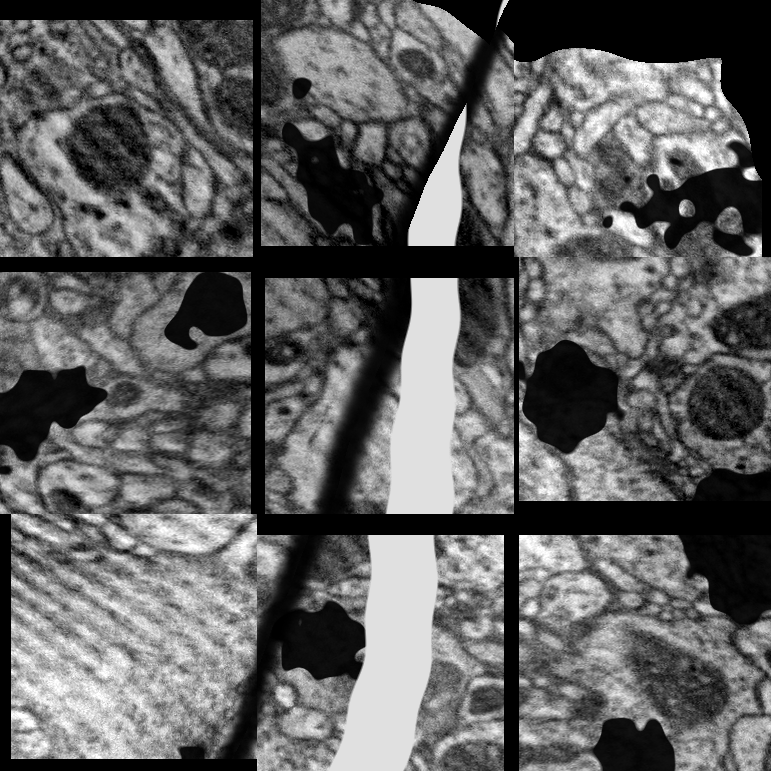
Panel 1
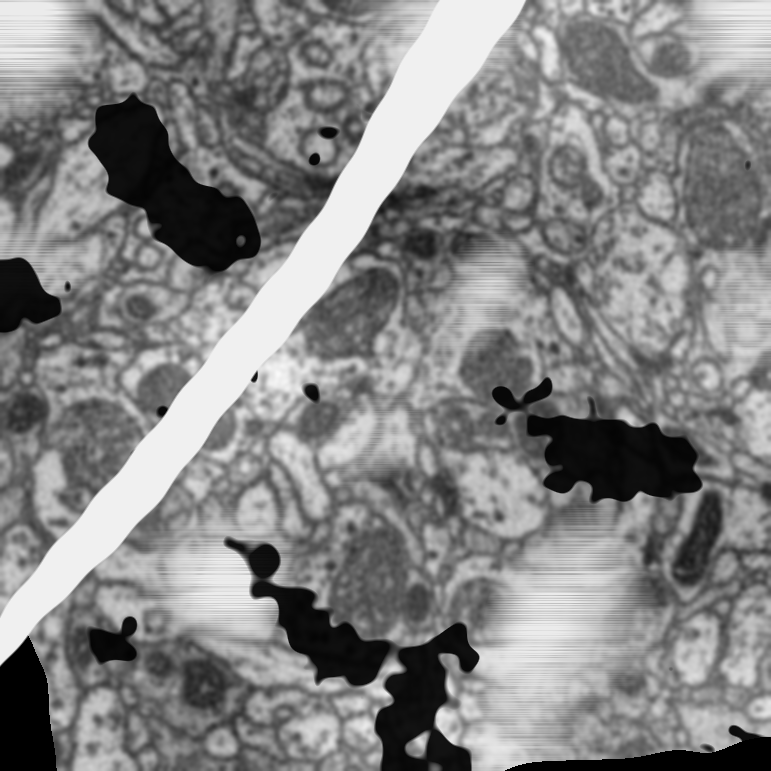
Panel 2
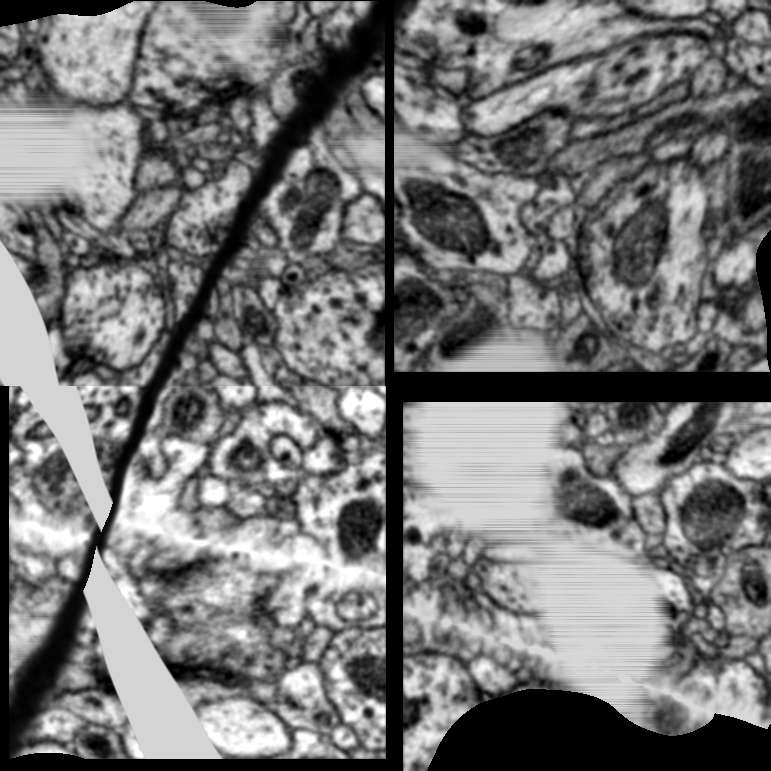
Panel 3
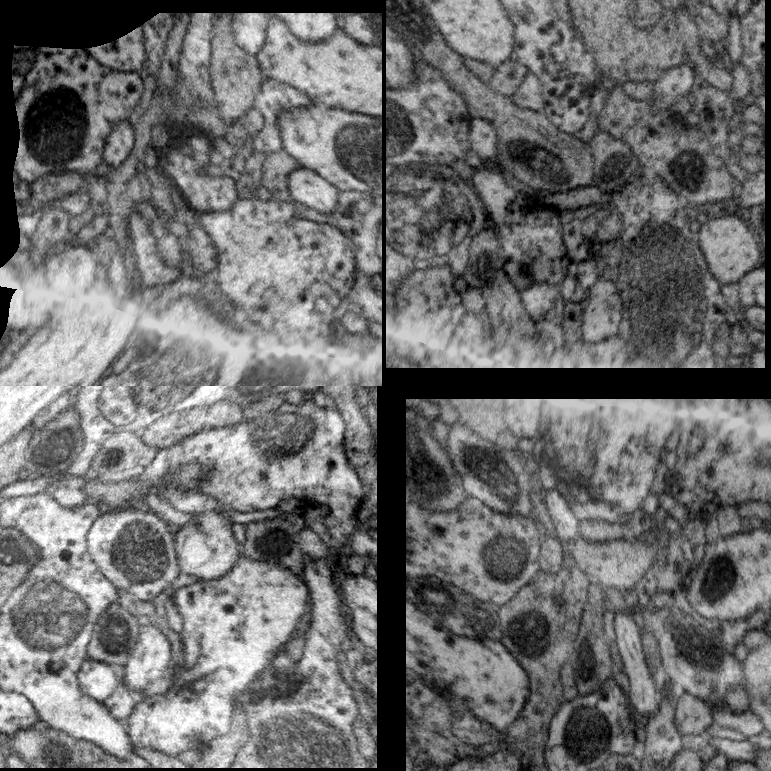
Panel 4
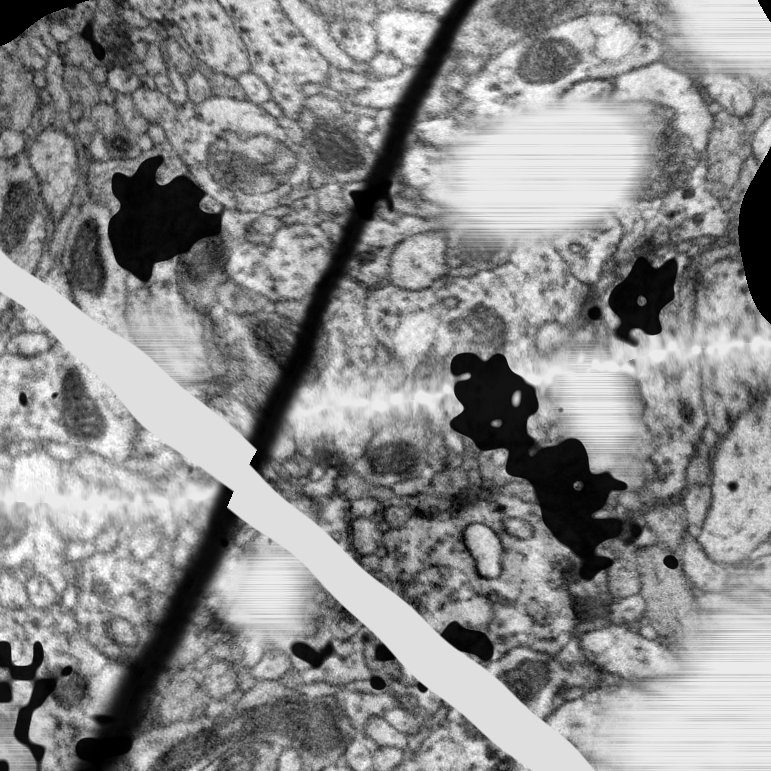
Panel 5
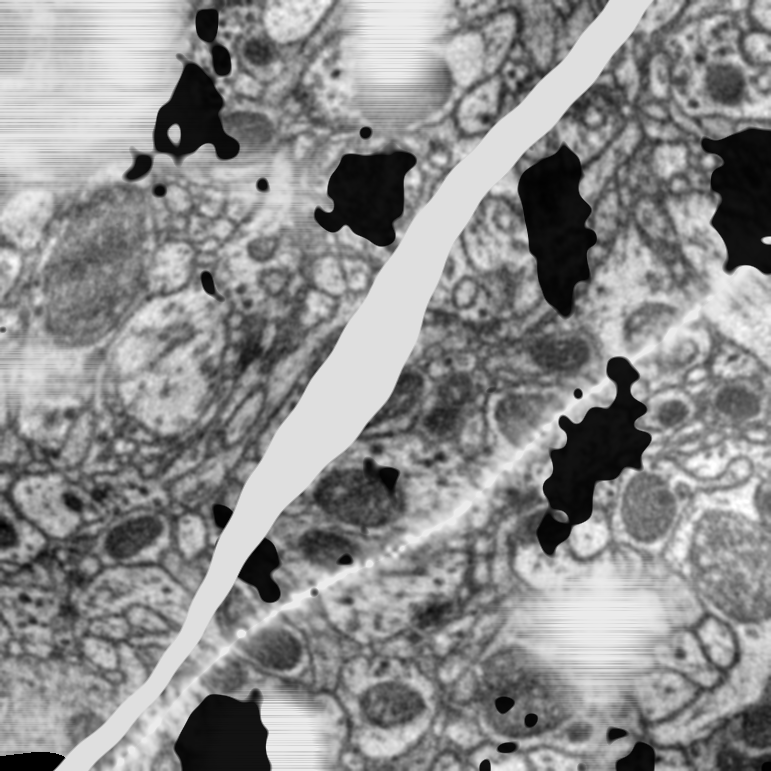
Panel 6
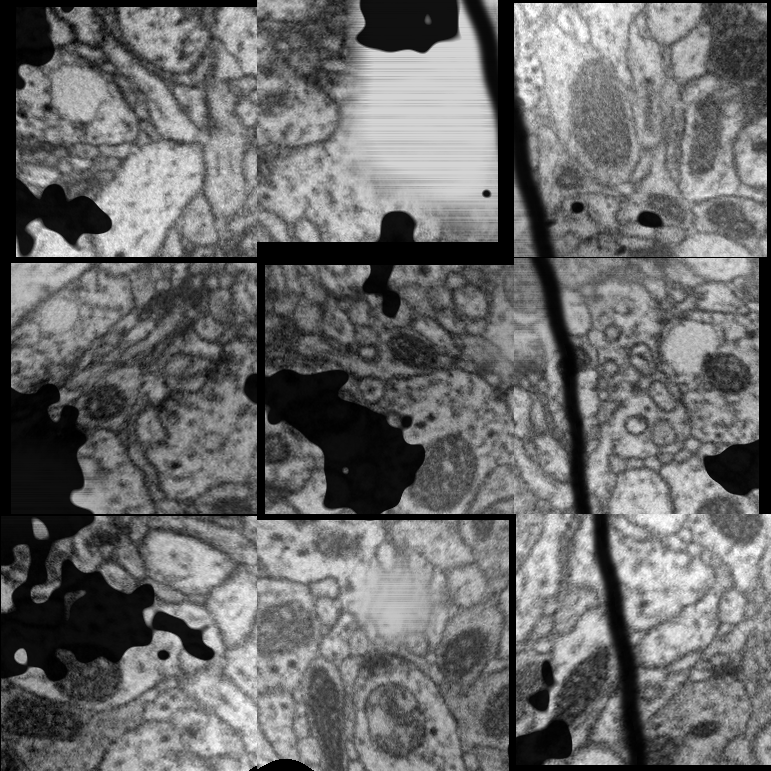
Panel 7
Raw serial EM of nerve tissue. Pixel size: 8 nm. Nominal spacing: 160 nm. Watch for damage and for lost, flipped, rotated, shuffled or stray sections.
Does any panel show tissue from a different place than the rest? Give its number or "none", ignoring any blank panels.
1

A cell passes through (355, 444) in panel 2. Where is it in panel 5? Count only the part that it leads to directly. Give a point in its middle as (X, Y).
(418, 264)

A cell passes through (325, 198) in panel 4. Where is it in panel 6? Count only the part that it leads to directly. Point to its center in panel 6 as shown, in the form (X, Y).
(477, 111)

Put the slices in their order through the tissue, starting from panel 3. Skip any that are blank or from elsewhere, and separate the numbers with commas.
3, 7, 5, 2, 6, 4

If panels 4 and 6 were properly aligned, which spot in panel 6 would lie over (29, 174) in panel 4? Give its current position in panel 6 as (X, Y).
(755, 120)

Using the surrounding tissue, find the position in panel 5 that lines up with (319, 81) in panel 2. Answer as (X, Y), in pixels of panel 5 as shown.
(537, 586)

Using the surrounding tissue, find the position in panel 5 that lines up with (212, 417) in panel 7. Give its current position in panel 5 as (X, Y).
(540, 316)

